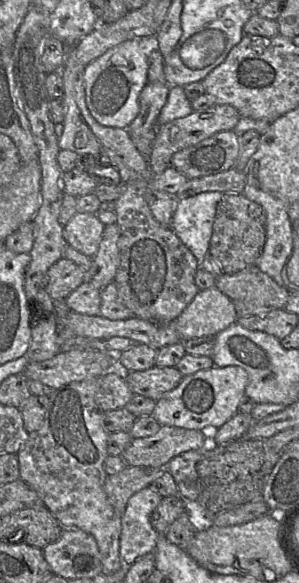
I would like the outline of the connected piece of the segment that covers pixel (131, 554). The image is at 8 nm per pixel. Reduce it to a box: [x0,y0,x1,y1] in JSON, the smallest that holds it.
[120,487,162,565]

